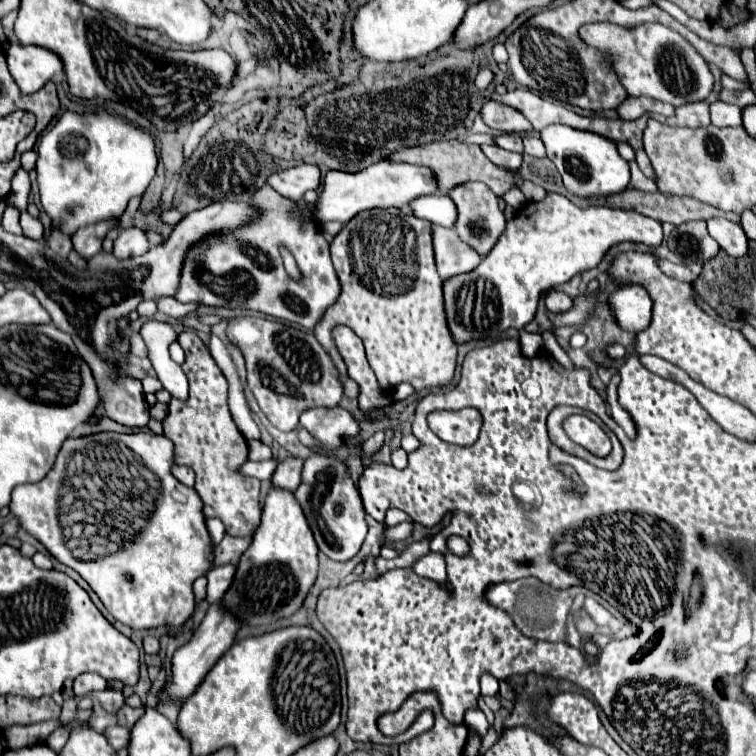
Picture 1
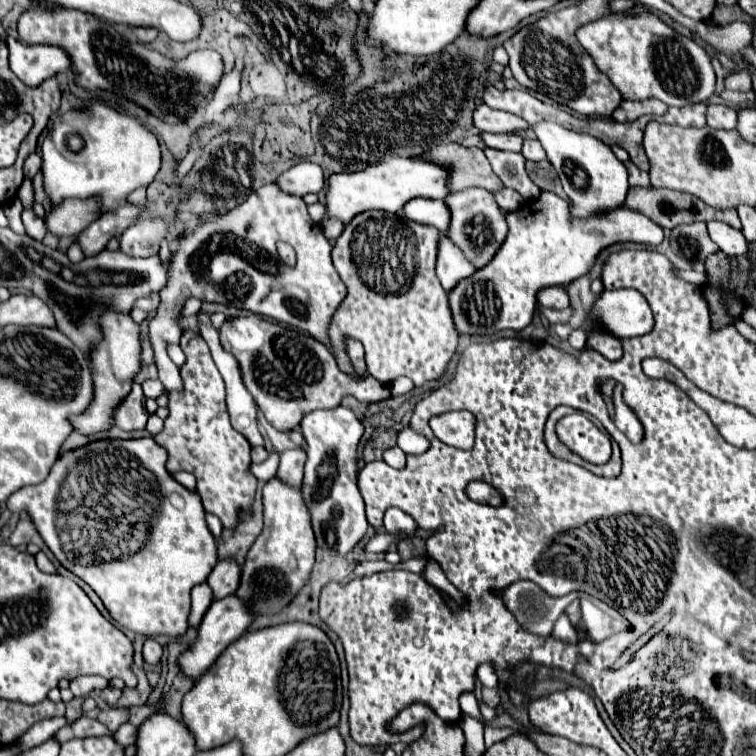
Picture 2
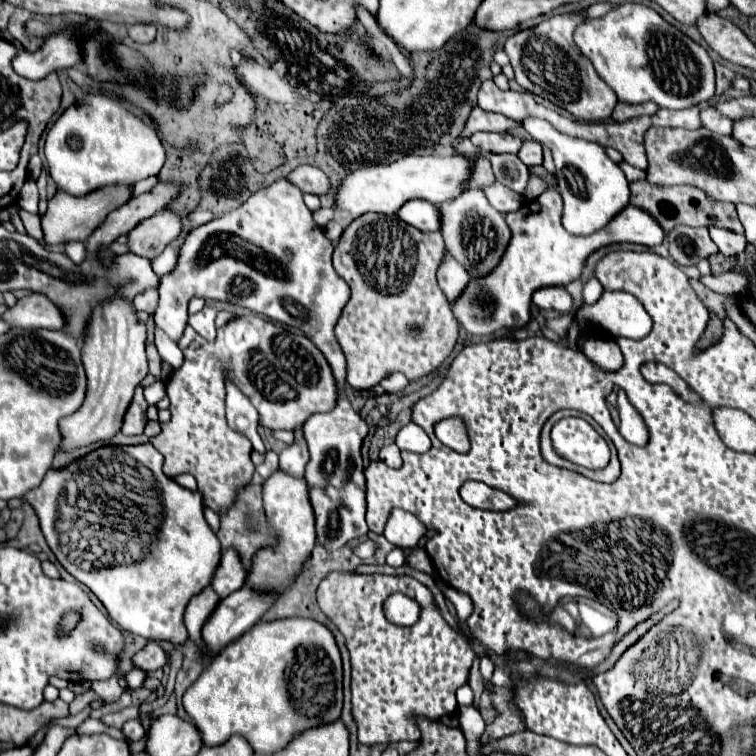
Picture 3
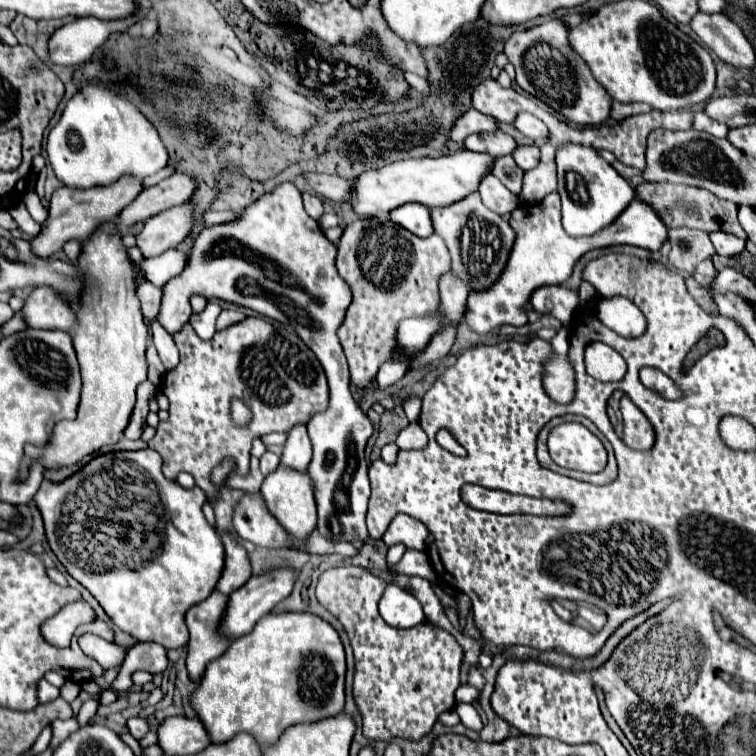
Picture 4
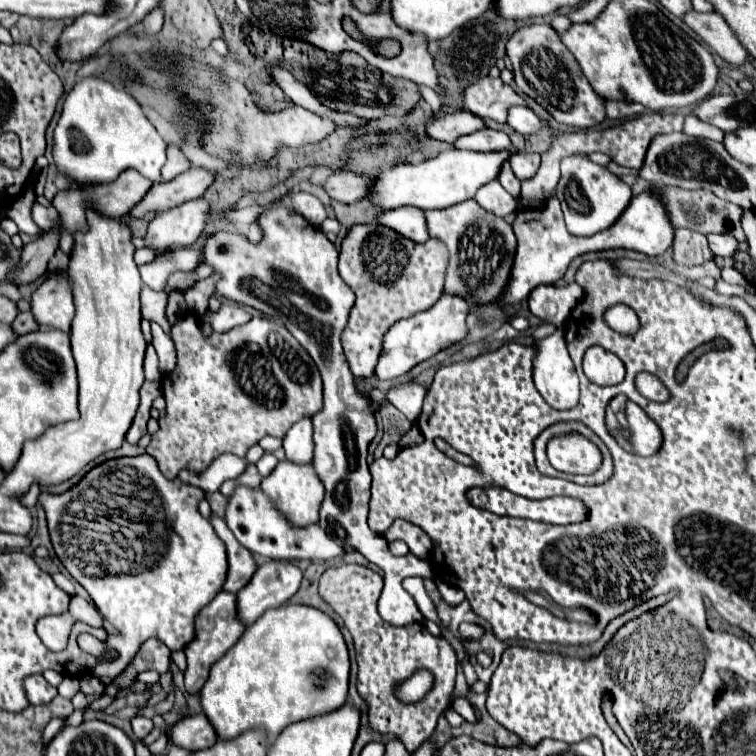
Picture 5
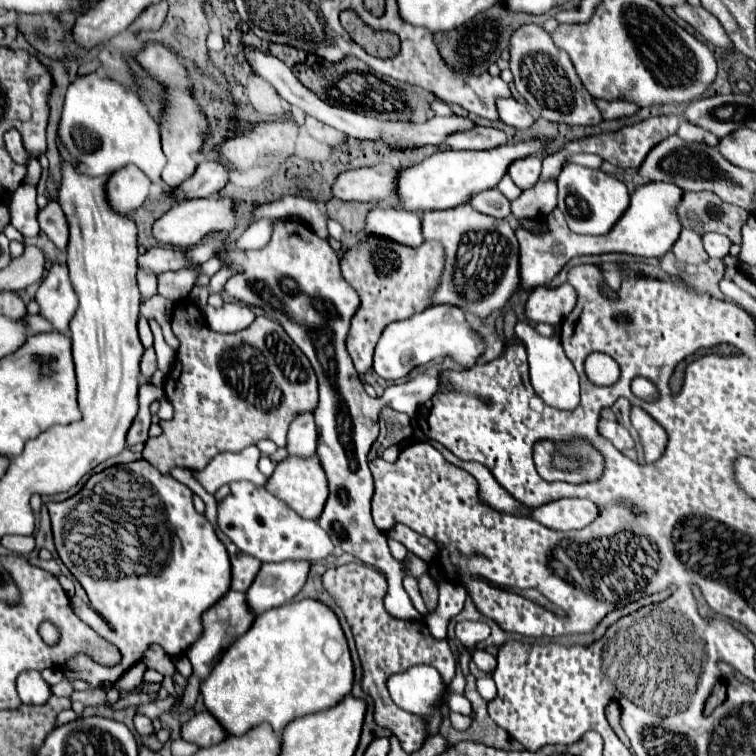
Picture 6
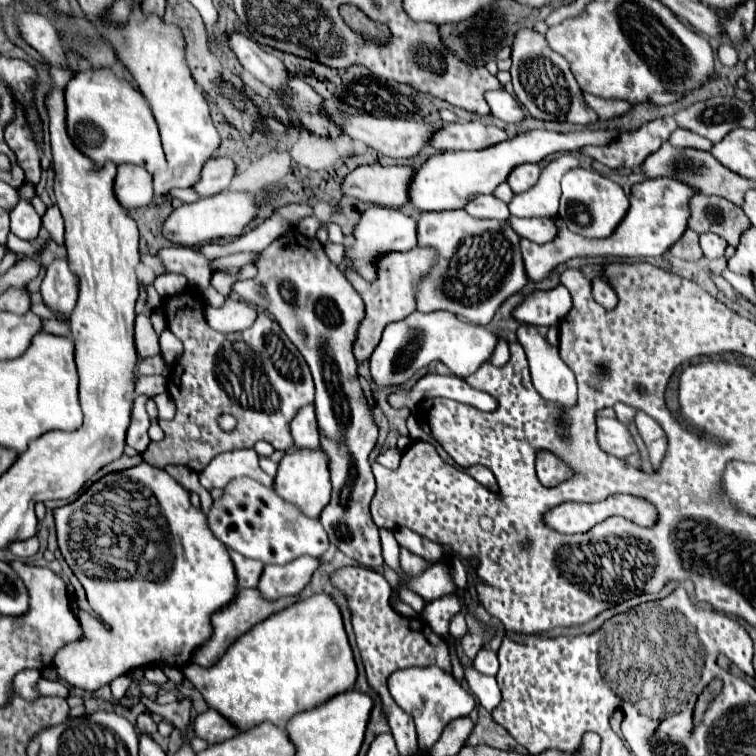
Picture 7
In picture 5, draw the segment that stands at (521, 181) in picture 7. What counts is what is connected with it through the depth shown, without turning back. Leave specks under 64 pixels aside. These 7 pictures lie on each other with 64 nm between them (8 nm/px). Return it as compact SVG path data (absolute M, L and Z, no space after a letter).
M512 152L510 164L512 164L514 174L520 180L526 180L526 178L532 178L534 172L538 170L540 154L536 154L536 152Z

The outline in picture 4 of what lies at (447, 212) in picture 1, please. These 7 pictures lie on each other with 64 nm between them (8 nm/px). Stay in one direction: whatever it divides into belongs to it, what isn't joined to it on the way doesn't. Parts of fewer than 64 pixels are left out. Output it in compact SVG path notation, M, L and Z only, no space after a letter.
M404 204L390 212L390 218L412 234L426 238L432 234L432 220L428 212L430 208L424 208L424 204Z

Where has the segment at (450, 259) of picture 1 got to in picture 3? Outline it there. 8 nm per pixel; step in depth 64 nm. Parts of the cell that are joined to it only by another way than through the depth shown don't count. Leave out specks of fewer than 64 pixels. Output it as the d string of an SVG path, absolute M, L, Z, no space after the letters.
M446 252L444 264L440 264L438 268L438 284L450 302L454 302L468 284L468 272L464 272L464 268L460 268L456 260L452 260L450 252Z

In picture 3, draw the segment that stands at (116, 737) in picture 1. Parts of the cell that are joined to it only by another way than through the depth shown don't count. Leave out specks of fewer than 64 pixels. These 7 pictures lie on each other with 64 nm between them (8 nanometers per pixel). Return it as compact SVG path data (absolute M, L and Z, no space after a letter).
M128 720L128 722L122 726L122 732L124 732L124 736L126 736L130 742L136 742L136 740L144 738L144 726L142 726L138 720Z

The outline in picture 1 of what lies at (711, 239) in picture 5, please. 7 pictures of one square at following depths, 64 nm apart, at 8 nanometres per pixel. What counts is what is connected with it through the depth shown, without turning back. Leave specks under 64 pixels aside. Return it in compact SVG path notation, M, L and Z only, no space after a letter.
M712 218L708 220L710 236L726 250L730 256L744 256L748 250L748 238L740 224L726 220L726 218Z

